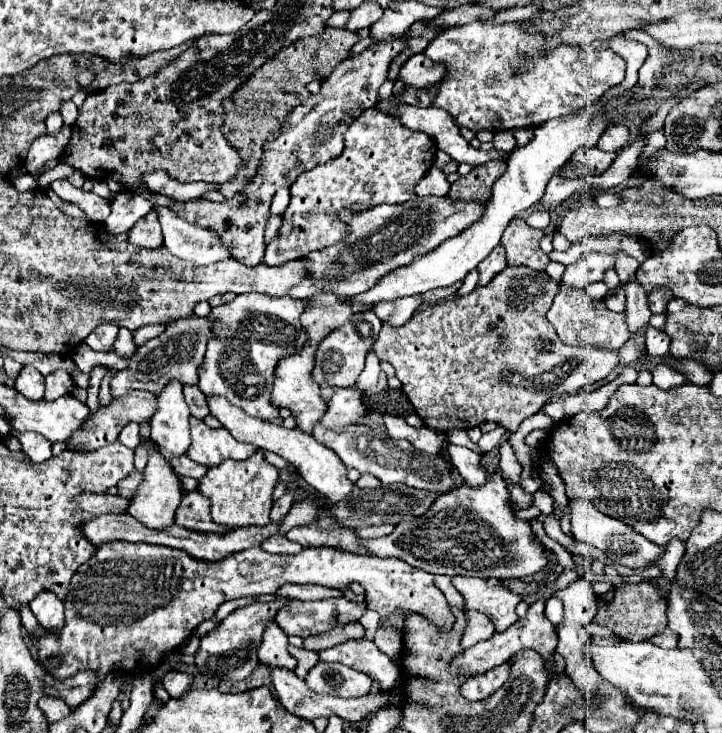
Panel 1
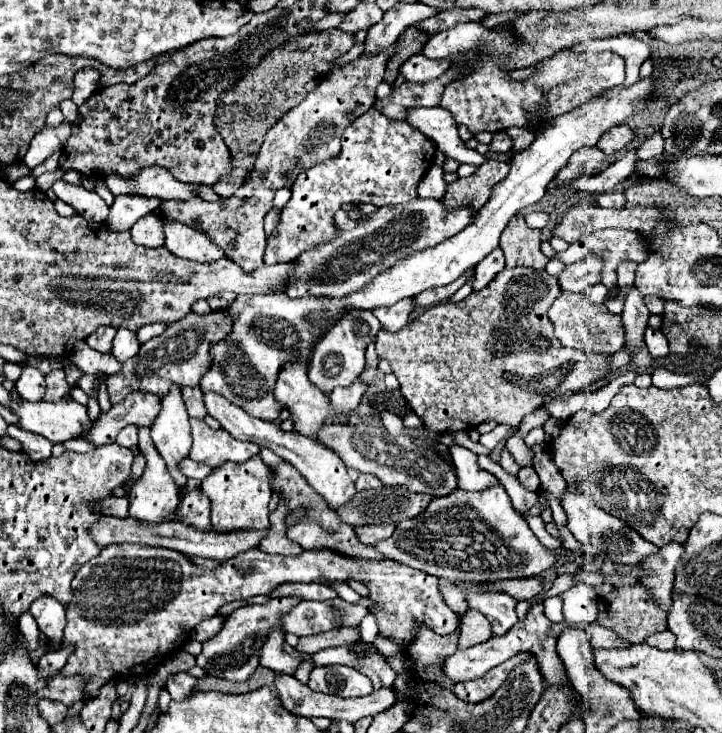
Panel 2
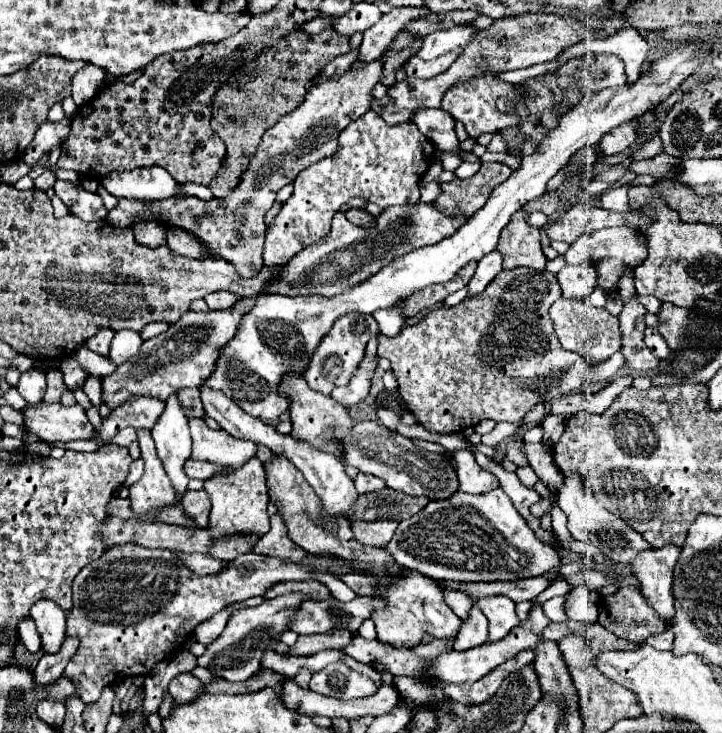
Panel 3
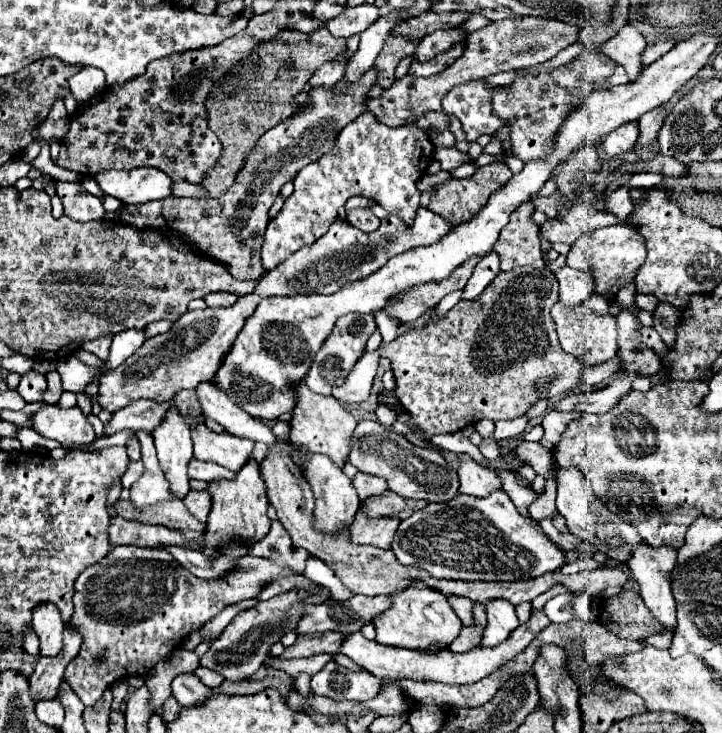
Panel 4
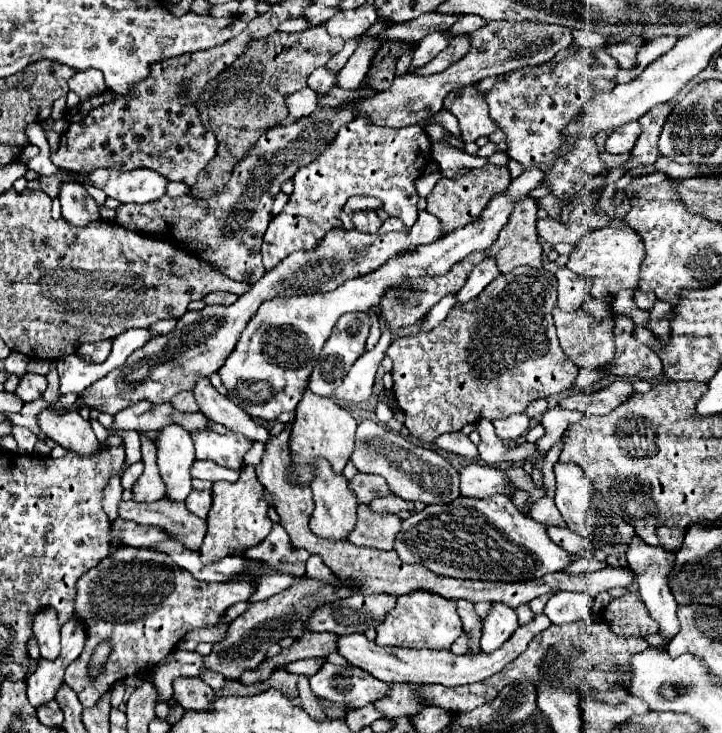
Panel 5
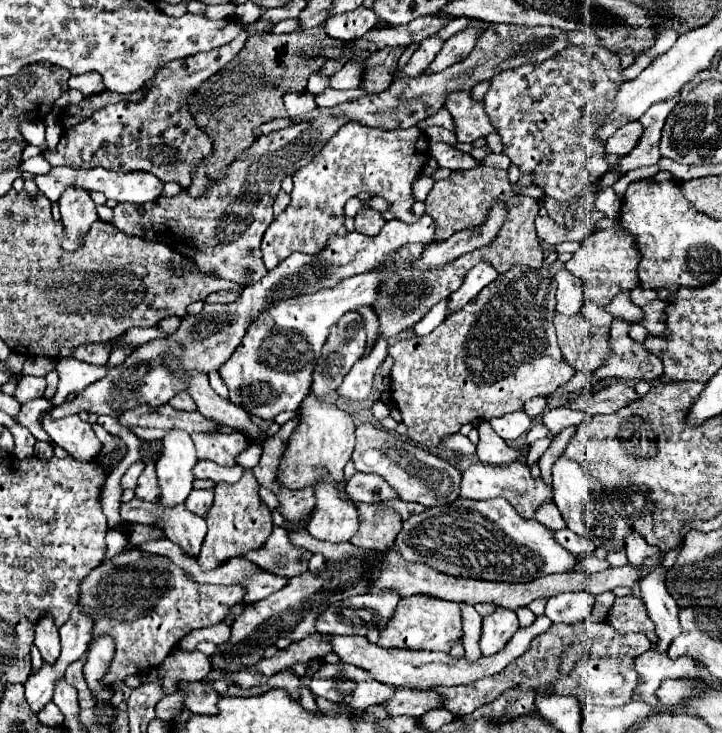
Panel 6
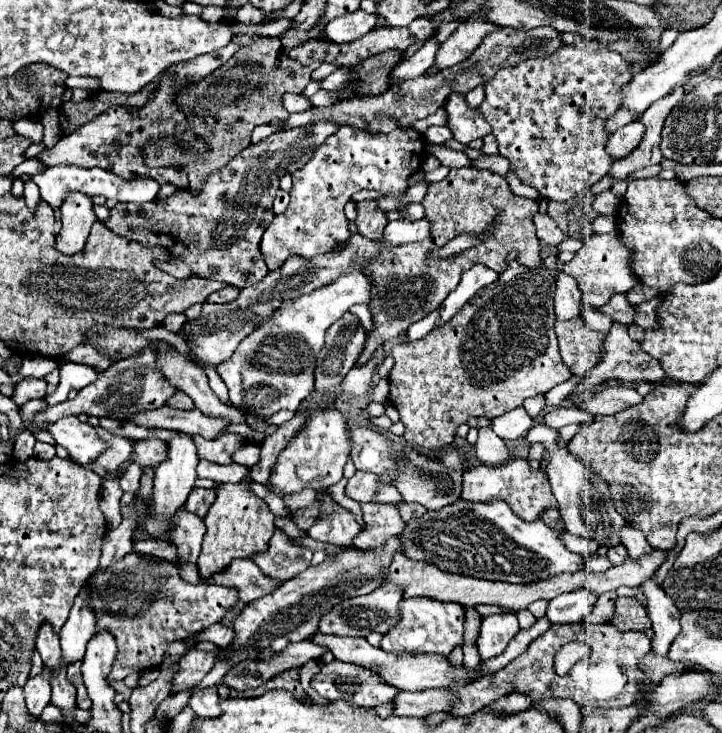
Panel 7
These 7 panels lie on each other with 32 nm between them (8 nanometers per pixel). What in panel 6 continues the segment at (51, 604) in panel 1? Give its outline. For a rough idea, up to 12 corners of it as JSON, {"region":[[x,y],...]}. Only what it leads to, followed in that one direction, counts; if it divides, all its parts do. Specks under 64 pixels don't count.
{"region":[[52,618],[36,624],[42,660],[54,664],[60,656],[60,636]]}

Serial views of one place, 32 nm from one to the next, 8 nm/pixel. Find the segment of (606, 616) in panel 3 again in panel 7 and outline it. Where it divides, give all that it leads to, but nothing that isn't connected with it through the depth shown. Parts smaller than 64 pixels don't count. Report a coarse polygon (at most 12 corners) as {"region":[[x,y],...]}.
{"region":[[618,598],[612,624],[644,632],[652,628],[636,598]]}

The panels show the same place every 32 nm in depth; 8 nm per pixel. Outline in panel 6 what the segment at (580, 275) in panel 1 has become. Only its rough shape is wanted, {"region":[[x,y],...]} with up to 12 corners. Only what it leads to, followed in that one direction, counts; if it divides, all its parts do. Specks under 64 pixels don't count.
{"region":[[556,272],[556,312],[574,316],[584,304],[580,280]]}

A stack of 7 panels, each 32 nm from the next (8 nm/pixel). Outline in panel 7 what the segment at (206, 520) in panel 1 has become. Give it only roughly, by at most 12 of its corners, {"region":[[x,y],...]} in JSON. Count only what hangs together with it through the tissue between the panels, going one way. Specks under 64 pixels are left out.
{"region":[[194,488],[186,510],[204,518],[215,498],[216,488]]}

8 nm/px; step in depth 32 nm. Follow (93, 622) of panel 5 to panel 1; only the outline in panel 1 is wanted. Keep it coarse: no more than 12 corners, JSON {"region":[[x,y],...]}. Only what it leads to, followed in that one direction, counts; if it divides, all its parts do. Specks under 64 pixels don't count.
{"region":[[112,542],[72,576],[52,672],[148,674],[226,600],[358,582],[370,610],[454,614],[398,558]]}

